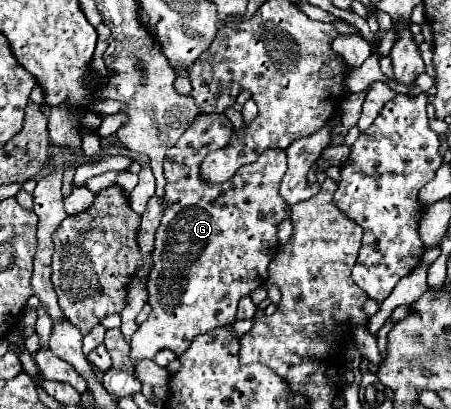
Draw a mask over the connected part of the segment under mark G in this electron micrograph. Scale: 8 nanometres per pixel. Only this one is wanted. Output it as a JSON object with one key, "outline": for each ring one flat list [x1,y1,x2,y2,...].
{"outline":[[199,113,197,119,187,127,187,131,177,139,177,143,165,155,165,195,163,195,163,219,155,235,153,249,153,269,147,279,151,315,145,323,139,325,141,335,131,337,129,359,133,367,143,359,153,359,157,351,171,349,175,355,183,355,189,343,215,327,233,325,237,303,243,295,249,295,261,287,267,279,267,265,273,259,279,241,277,225,287,215,285,201,279,195,279,183,287,171,287,155,283,149,263,151,261,157,241,167,235,177,223,185,205,185,199,177,199,165,209,151,217,151,229,143,233,133,231,121,221,113]]}

